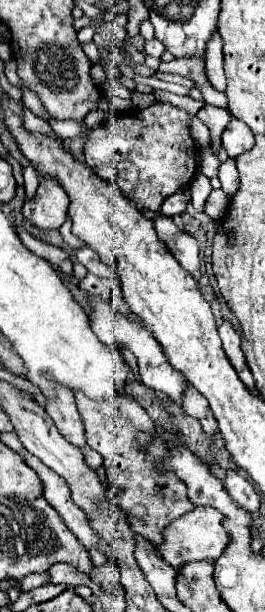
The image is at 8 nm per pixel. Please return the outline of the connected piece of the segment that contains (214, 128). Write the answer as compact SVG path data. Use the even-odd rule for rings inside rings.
M206 104L196 116L208 126L208 130L210 130L210 134L212 134L211 148L214 154L217 155L222 147L222 132L224 132L226 124L230 122L232 114L230 114L228 110L222 110L222 108L216 108L216 106L208 106L208 104Z

